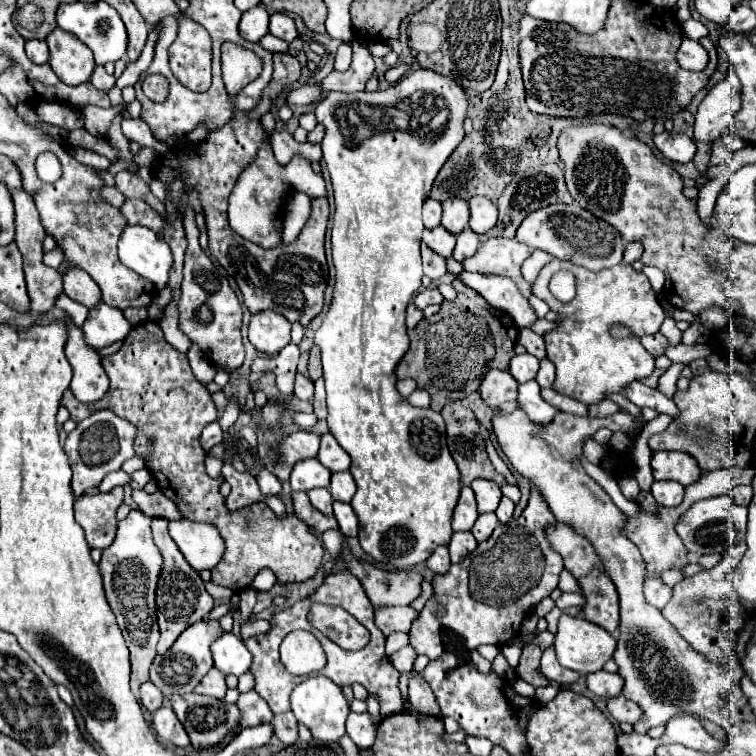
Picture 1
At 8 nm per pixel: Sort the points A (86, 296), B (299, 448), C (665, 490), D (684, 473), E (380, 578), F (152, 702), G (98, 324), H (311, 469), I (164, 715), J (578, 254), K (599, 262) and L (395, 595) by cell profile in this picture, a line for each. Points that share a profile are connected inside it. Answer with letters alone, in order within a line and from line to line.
A
B
C
D
E L
F
G
H
I
J K

